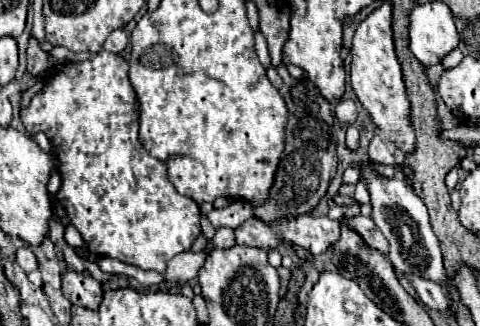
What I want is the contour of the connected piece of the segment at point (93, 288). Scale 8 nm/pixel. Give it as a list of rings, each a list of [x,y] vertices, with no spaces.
[[[68,270],[62,276],[62,292],[76,306],[98,308],[100,302],[102,302],[100,282],[96,282],[92,276],[78,274],[78,272],[72,272],[72,270]]]

